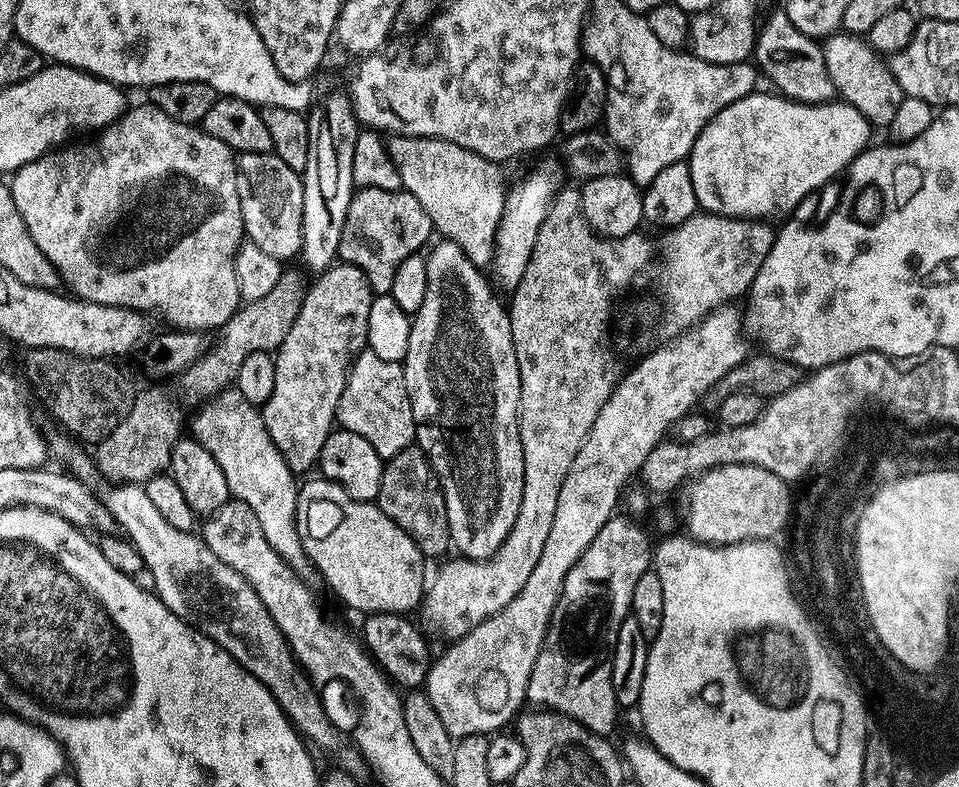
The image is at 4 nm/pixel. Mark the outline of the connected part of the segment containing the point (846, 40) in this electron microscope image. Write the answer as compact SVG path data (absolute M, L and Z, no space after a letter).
M837 34L823 41L826 70L836 87L836 96L843 103L854 106L858 114L862 114L868 123L877 129L884 128L896 120L900 107L906 104L902 86L898 86L898 78L888 69L888 61L879 52L868 45L867 39L860 34Z

